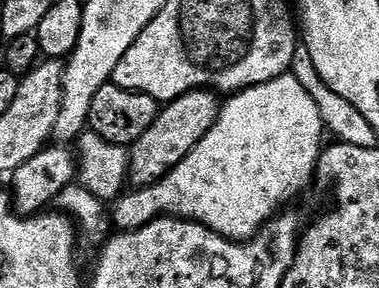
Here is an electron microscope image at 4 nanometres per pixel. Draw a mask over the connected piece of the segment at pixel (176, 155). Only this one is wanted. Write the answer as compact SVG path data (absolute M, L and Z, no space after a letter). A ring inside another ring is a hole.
M191 90L188 94L181 95L173 101L166 103L160 109L157 120L145 136L141 136L130 147L130 175L129 182L132 187L151 186L159 182L173 169L189 152L193 152L196 144L213 128L221 109L221 102L212 91Z

